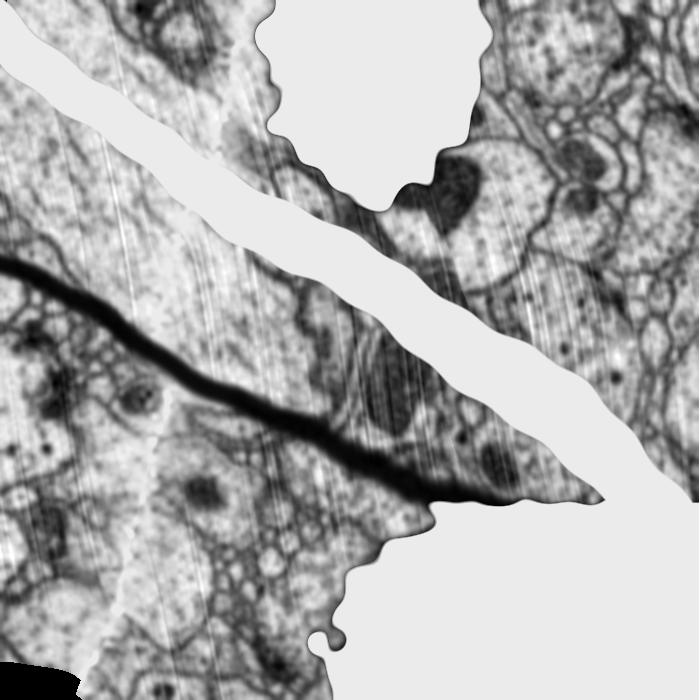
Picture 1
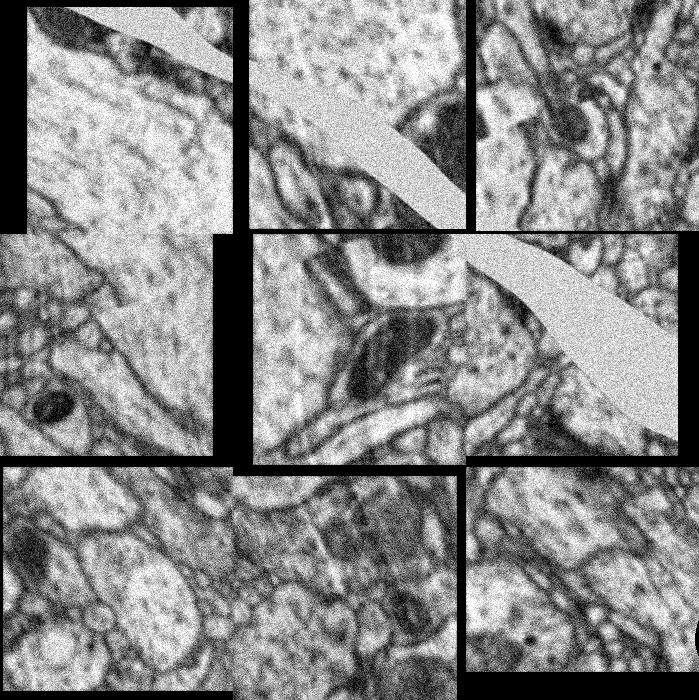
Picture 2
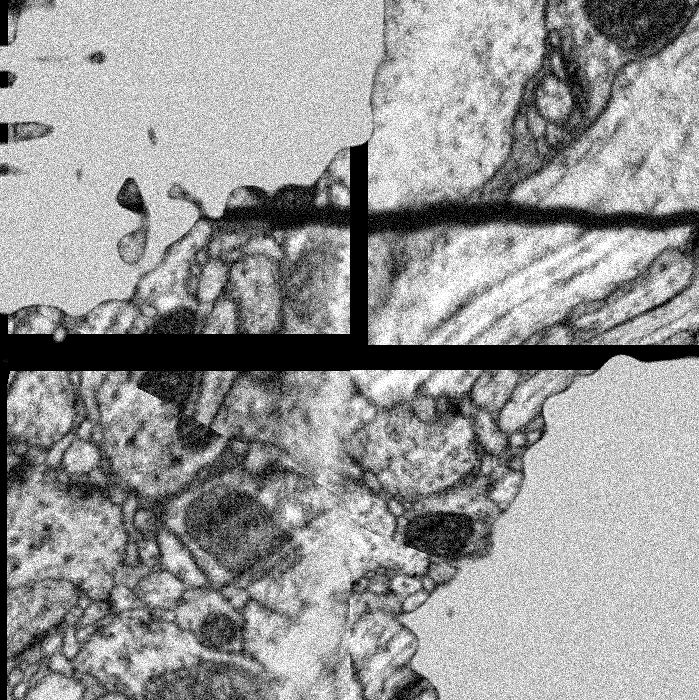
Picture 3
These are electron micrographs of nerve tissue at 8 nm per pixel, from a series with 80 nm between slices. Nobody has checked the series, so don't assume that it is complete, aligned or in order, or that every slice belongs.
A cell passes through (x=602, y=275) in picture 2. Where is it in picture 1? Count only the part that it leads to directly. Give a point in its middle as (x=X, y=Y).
(x=655, y=344)

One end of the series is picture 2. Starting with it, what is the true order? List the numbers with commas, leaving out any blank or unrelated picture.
2, 1, 3

